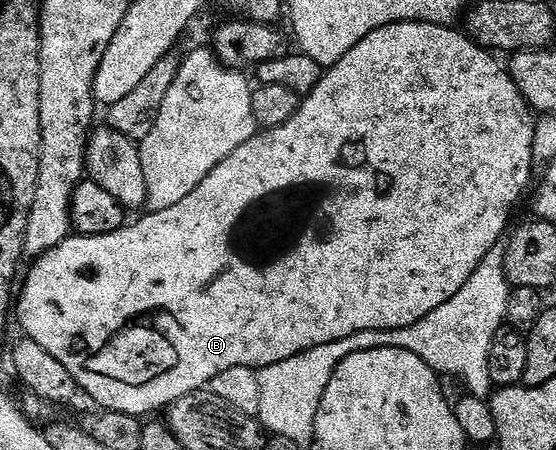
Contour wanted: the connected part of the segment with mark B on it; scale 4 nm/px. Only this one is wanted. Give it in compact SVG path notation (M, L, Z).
M393 22L384 28L376 28L376 32L364 36L364 40L360 40L360 44L356 44L356 48L352 48L352 52L348 52L335 66L329 67L323 73L320 84L316 84L314 91L299 101L298 111L292 116L292 120L288 120L271 130L262 130L255 134L252 140L240 144L240 148L236 148L236 152L232 152L232 156L228 156L228 160L216 164L216 168L212 168L212 172L208 172L208 176L204 176L204 180L200 180L198 187L192 192L188 192L188 196L184 196L184 200L180 200L180 204L172 204L172 208L143 213L141 215L143 218L139 222L131 221L111 234L68 237L56 248L47 250L45 254L33 259L31 266L34 267L26 274L26 283L22 286L22 295L19 298L17 295L16 298L16 316L18 312L18 322L22 325L21 333L27 338L36 340L36 344L40 344L40 348L44 348L44 352L52 352L52 356L56 356L56 360L60 360L60 364L64 364L64 368L68 368L68 372L72 372L79 391L83 395L87 394L98 405L98 408L112 412L150 416L146 414L152 413L153 410L165 411L166 407L171 406L176 400L180 400L180 396L188 396L192 392L209 387L212 376L220 376L220 372L224 372L227 368L258 370L263 366L280 364L280 360L288 360L288 356L308 352L308 348L316 348L320 344L332 344L332 340L344 340L356 332L399 330L424 320L424 316L428 316L428 312L432 312L436 308L440 308L440 304L452 300L452 296L456 296L456 292L460 292L460 288L464 288L468 276L472 276L472 272L476 272L479 264L486 259L491 248L503 241L504 235L507 233L506 225L510 222L510 213L513 212L514 205L521 200L522 193L526 189L528 189L527 191L531 189L530 173L536 169L534 153L532 152L532 136L534 135L536 118L524 100L520 88L516 88L516 84L510 78L509 69L503 63L501 66L494 59L497 57L487 47L479 46L473 38L467 36L461 29L459 29L460 31L454 29L458 28L437 26L431 22Z

